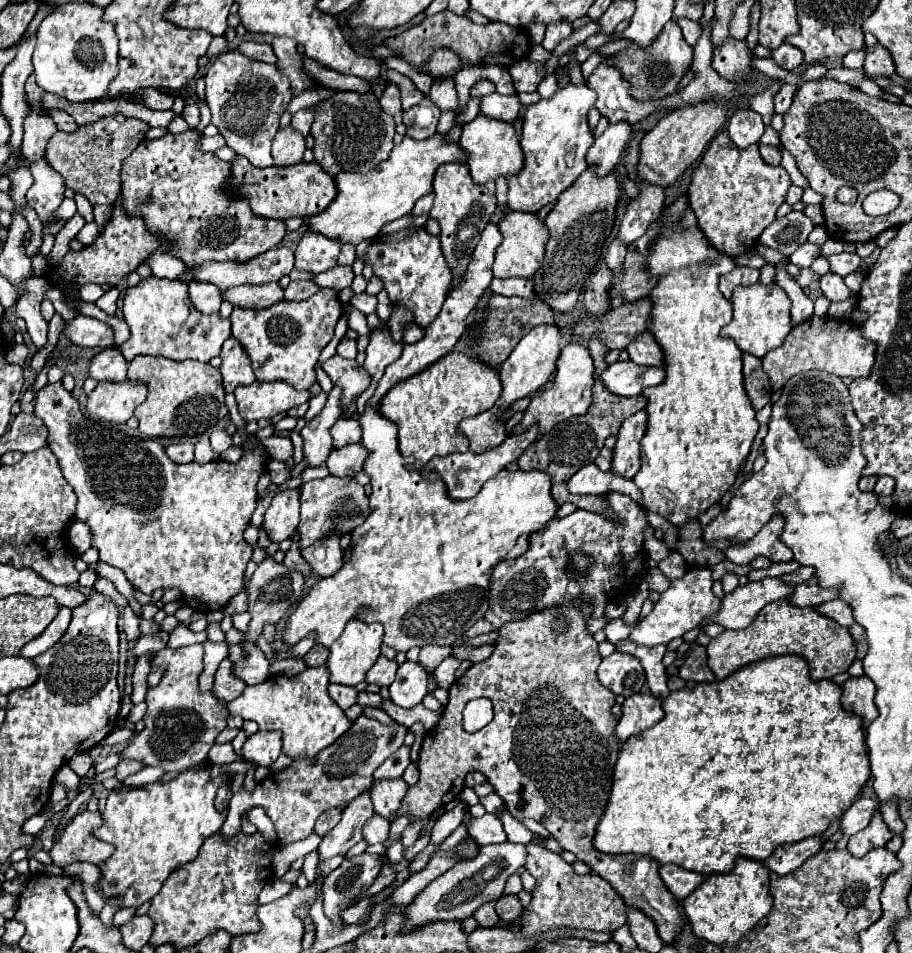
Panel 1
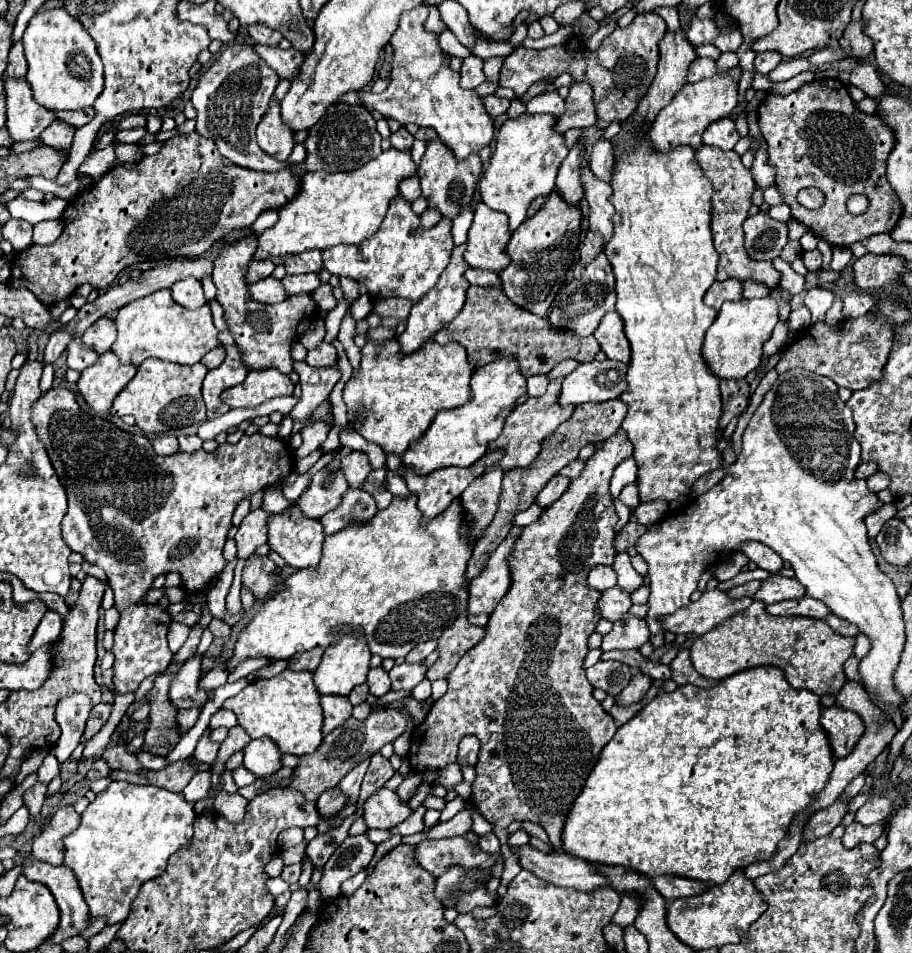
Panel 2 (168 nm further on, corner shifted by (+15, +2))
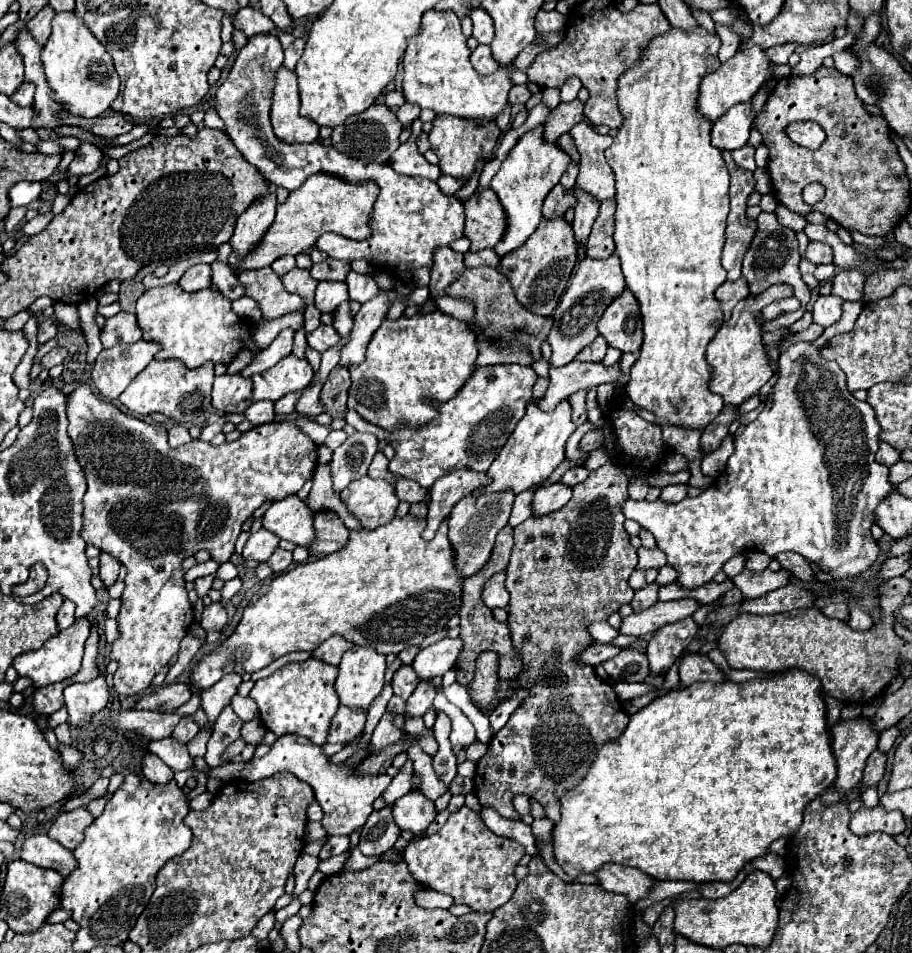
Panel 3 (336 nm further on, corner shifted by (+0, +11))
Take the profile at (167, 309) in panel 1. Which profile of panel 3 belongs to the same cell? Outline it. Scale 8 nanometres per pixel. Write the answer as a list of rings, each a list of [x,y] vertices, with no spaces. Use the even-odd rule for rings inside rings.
[[[168,284],[162,288],[152,288],[146,290],[138,302],[136,302],[136,316],[142,328],[142,340],[146,342],[158,342],[162,346],[162,360],[180,360],[186,368],[200,368],[206,362],[212,364],[230,364],[240,350],[250,350],[254,356],[262,350],[254,344],[252,340],[252,332],[250,326],[232,312],[230,300],[226,296],[222,296],[220,292],[212,292],[210,288],[206,290],[198,290],[198,292],[184,292],[178,284]]]

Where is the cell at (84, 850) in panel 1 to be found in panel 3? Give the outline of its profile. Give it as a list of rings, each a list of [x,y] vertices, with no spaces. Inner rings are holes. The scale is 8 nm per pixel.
[[[76,808],[72,812],[60,814],[48,830],[48,836],[58,840],[64,848],[74,850],[84,840],[84,828],[94,822],[86,808]]]

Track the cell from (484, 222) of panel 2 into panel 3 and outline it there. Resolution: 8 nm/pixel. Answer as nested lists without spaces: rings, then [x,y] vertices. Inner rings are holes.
[[[490,188],[476,192],[464,202],[464,212],[464,236],[470,240],[470,250],[478,252],[484,248],[494,248],[506,228],[506,216],[498,196]]]

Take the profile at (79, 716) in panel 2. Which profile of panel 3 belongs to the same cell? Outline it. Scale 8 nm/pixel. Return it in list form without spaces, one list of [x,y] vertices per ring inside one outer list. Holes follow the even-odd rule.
[[[98,676],[90,682],[74,682],[64,688],[64,700],[70,714],[70,722],[80,726],[82,720],[98,714],[108,702],[108,686],[104,676]]]

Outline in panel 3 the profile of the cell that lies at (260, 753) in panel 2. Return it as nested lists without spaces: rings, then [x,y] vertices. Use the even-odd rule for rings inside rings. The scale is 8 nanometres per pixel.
[[[286,734],[286,736],[280,736],[272,744],[272,750],[266,756],[252,758],[250,762],[246,762],[240,774],[248,782],[256,782],[260,778],[268,778],[268,776],[272,776],[276,772],[284,772],[284,770],[296,774],[300,780],[304,780],[312,786],[316,800],[324,812],[322,826],[326,828],[326,832],[330,836],[350,836],[352,832],[362,830],[366,818],[374,810],[372,808],[374,800],[386,790],[386,786],[392,780],[386,774],[382,774],[382,776],[358,776],[358,772],[356,772],[358,766],[360,766],[360,762],[356,762],[356,764],[332,764],[330,756],[326,756],[322,752],[322,746],[312,744],[304,736]]]

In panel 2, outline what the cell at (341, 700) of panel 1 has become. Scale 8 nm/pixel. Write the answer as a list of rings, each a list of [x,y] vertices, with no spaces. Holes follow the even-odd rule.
[[[321,695],[321,707],[323,707],[323,715],[325,715],[325,735],[331,733],[331,729],[335,729],[335,725],[339,725],[341,721],[345,721],[347,717],[351,717],[351,703],[347,697],[341,695]]]

